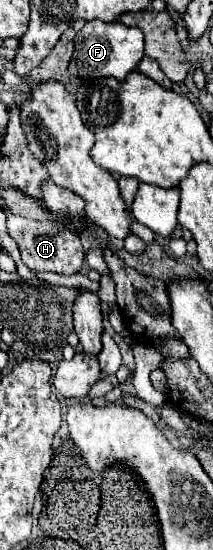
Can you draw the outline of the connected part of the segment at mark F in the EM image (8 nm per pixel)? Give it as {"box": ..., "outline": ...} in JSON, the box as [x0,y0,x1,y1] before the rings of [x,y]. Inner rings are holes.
{"box":[69,22,143,80],"outline":[[[87,22],[75,36],[75,52],[69,62],[69,76],[77,78],[107,78],[113,76],[123,80],[129,72],[133,72],[143,58],[143,32],[139,28],[127,28],[119,22]]]}

